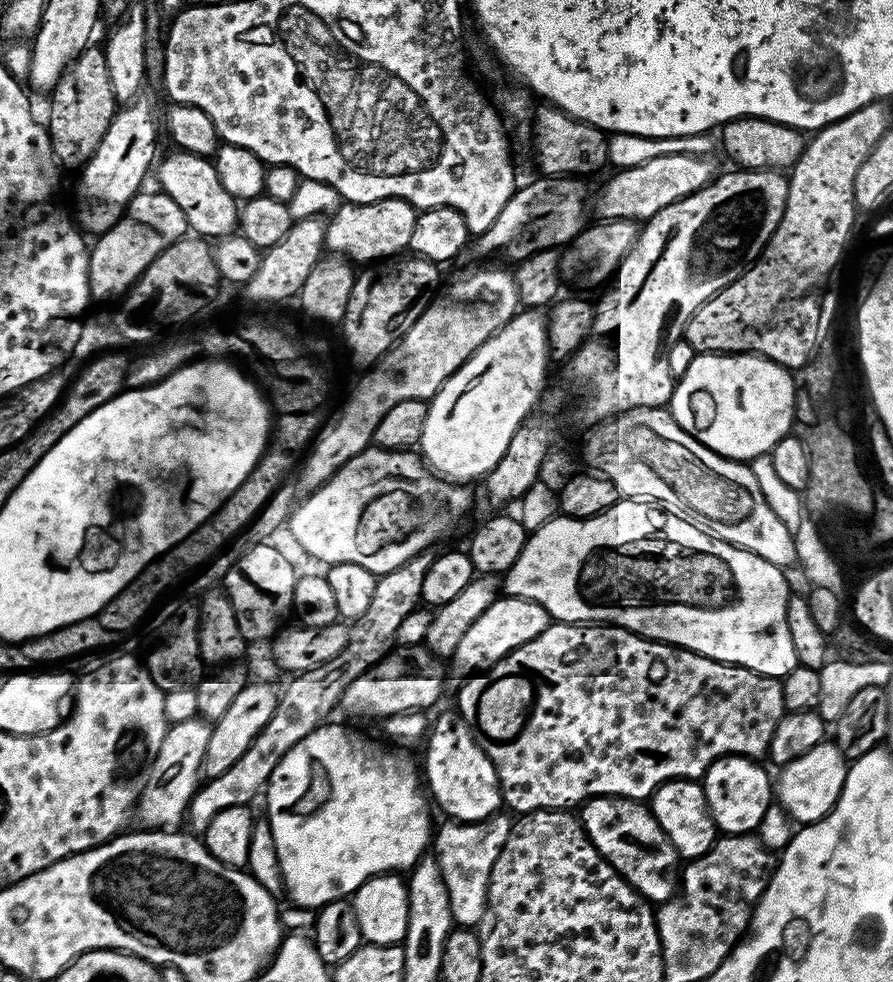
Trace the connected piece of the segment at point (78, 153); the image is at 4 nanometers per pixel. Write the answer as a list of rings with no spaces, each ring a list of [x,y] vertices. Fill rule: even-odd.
[[[89,46],[65,68],[55,88],[51,89],[52,105],[48,108],[48,136],[52,139],[52,152],[56,160],[64,168],[83,169],[91,161],[94,150],[98,150],[98,142],[106,134],[110,122],[116,117],[118,101],[110,86],[110,70],[104,57],[103,47]]]

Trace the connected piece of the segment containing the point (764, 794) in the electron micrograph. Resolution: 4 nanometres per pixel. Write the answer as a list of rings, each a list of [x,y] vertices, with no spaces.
[[[726,756],[714,761],[702,777],[708,808],[717,829],[724,834],[752,834],[759,829],[762,814],[774,800],[774,784],[757,761],[742,756]]]

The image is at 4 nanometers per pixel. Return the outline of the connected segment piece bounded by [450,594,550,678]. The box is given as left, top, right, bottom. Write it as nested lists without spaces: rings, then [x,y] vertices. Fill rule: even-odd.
[[[501,595],[480,617],[466,630],[458,650],[450,657],[451,663],[460,664],[456,672],[460,678],[467,678],[492,668],[504,656],[510,655],[518,646],[538,638],[542,630],[550,623],[548,611],[538,602],[523,600],[517,596]]]

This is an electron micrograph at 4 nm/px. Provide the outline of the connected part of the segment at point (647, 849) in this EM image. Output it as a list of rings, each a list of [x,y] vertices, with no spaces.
[[[593,796],[579,809],[578,819],[584,826],[588,840],[598,850],[600,859],[608,863],[609,869],[627,887],[649,902],[663,902],[672,899],[678,888],[678,864],[676,868],[678,857],[670,838],[666,838],[662,826],[658,826],[651,807],[647,803],[614,796]]]

